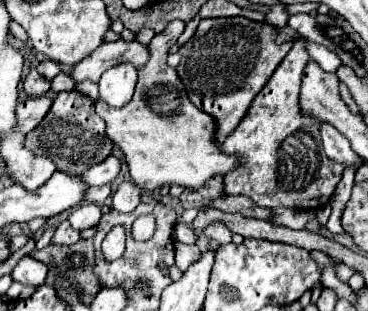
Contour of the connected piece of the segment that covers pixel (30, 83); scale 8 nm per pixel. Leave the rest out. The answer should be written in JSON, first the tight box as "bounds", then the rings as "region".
{"bounds":[23,69,51,97],"region":[[[31,69],[31,73],[23,81],[23,89],[29,97],[39,97],[51,89],[51,81],[45,81],[45,77],[37,73],[37,69]]]}

